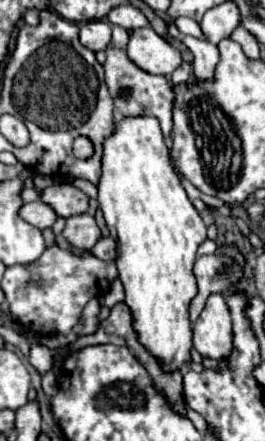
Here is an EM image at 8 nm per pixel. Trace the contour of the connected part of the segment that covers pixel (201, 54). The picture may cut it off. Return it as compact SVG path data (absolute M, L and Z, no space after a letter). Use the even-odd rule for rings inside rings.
M185 35L181 41L189 47L189 51L195 57L195 61L193 61L195 79L209 79L209 75L213 75L213 67L217 65L217 59L219 59L217 45L205 41L205 39L191 37L191 35Z

